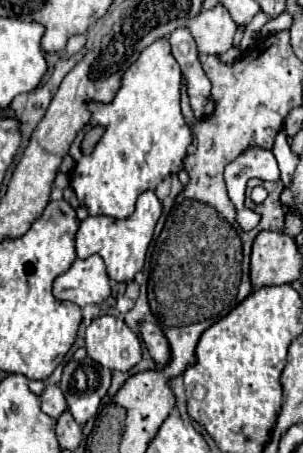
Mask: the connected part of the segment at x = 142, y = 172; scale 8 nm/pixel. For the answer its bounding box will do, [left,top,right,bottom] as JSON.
[69,38,193,218]

